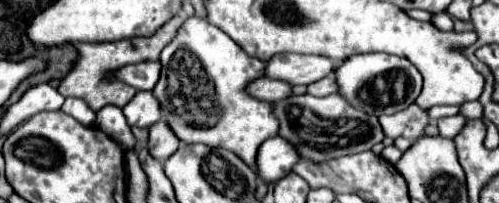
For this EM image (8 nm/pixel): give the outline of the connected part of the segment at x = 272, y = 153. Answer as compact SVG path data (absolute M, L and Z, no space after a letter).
M279 135L271 137L259 147L257 175L263 177L267 183L275 183L283 175L287 175L297 161L299 161L299 155L295 155L295 149L291 147L291 143L287 143Z

